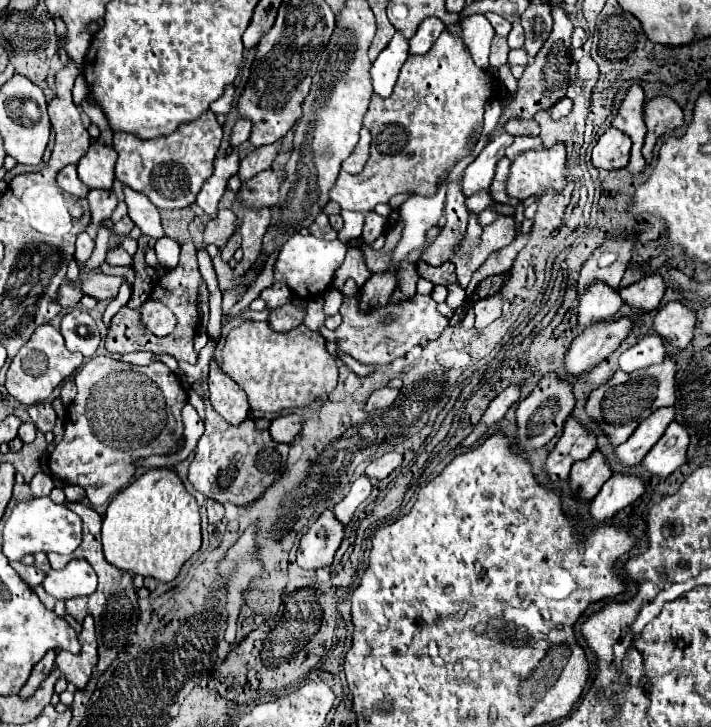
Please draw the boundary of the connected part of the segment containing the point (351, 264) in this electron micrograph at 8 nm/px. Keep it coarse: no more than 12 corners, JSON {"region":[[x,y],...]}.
{"region":[[348,248],[344,264],[336,270],[334,286],[348,278],[364,286],[372,272],[364,266],[360,250]]}

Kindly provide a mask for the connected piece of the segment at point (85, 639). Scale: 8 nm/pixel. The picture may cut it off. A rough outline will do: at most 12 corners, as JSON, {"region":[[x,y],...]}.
{"region":[[94,620],[82,622],[82,654],[60,652],[56,664],[84,690],[98,662]]}

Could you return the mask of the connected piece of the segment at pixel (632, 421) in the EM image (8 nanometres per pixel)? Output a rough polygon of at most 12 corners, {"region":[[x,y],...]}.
{"region":[[676,364],[616,370],[586,412],[620,446],[676,402]]}

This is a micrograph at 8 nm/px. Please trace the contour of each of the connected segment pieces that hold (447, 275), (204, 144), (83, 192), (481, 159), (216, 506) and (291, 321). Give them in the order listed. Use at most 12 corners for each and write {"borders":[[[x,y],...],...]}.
{"borders":[[[418,260],[416,270],[434,285],[456,282],[454,264],[428,266]],[[208,110],[168,136],[112,130],[116,178],[194,204],[222,140]],[[74,164],[58,174],[58,186],[78,198],[90,188],[78,178]],[[508,132],[494,136],[464,170],[466,196],[488,190],[496,162],[514,142]],[[208,500],[208,522],[216,524],[224,516],[220,502]],[[292,304],[272,310],[266,322],[274,332],[302,324],[306,310]]]}

